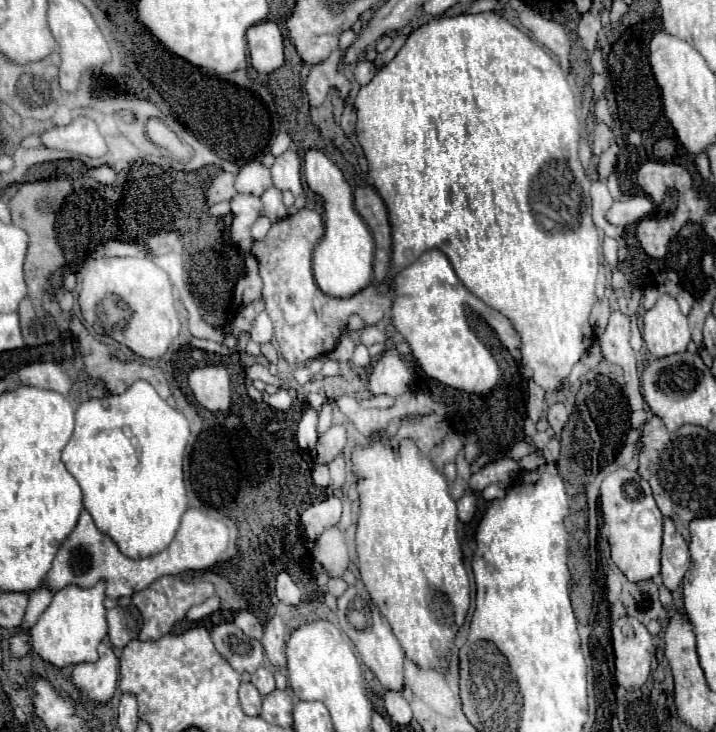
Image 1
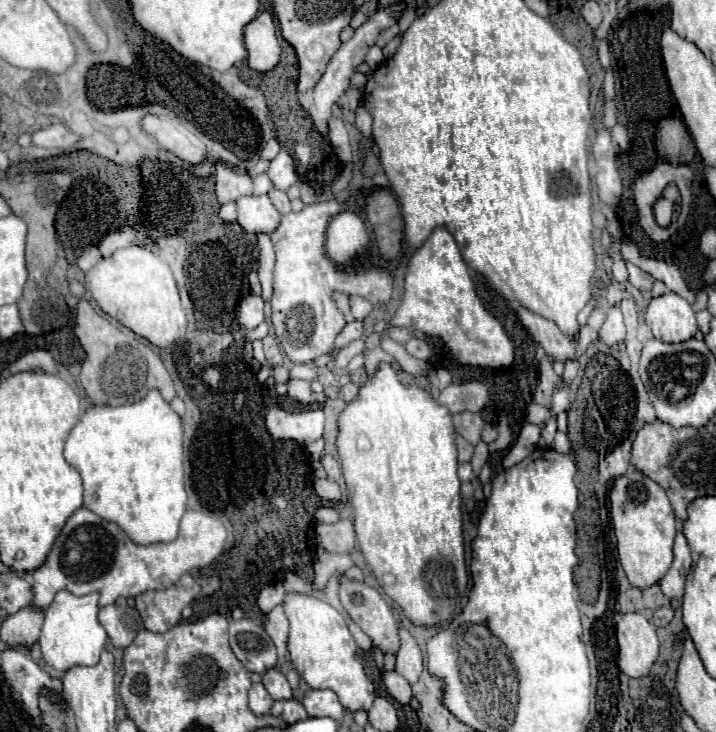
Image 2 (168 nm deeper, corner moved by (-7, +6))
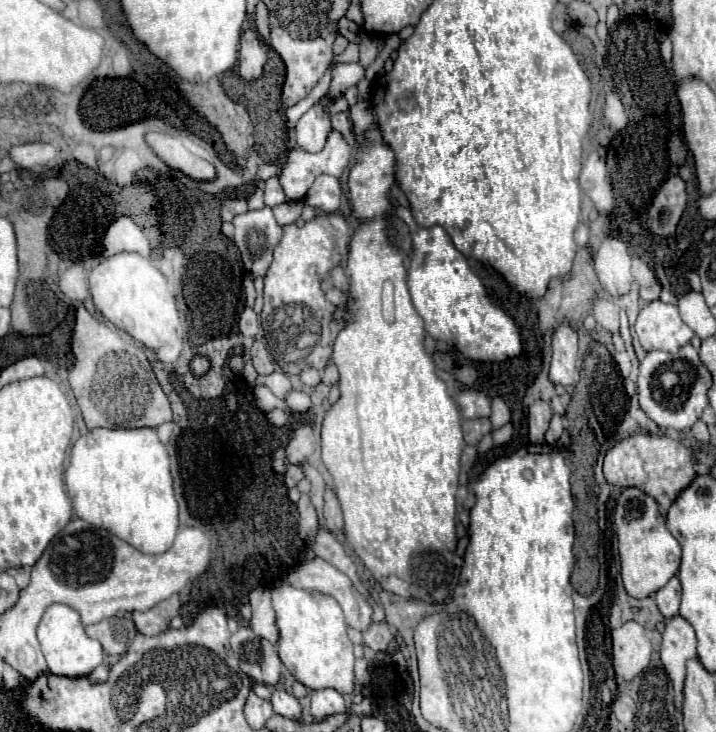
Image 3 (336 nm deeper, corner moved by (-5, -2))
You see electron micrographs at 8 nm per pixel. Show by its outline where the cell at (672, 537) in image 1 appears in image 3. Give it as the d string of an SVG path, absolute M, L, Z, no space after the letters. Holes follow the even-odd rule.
M676 576L664 588L660 588L656 592L656 604L658 604L658 610L662 612L662 616L666 620L678 616L678 606L680 606L680 580Z

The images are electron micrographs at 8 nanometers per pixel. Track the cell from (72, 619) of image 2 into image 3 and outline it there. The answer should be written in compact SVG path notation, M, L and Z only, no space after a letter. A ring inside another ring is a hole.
M54 604L50 606L38 626L38 640L48 664L48 670L58 676L88 676L96 666L104 662L104 650L98 640L92 640L84 632L84 624L78 618L78 612L72 610L70 606L64 604Z

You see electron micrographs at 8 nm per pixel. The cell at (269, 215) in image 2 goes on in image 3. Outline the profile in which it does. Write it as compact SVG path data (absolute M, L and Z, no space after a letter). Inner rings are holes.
M270 208L248 210L232 220L234 224L234 242L240 250L242 264L252 278L264 276L276 244L282 238L282 228L274 220Z

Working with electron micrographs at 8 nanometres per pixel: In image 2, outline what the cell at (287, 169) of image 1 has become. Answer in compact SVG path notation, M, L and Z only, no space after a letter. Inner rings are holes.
M280 150L280 154L274 160L270 160L268 176L270 176L270 180L274 182L274 186L278 190L288 190L292 184L296 184L298 174L296 174L292 154L286 152L286 150Z

